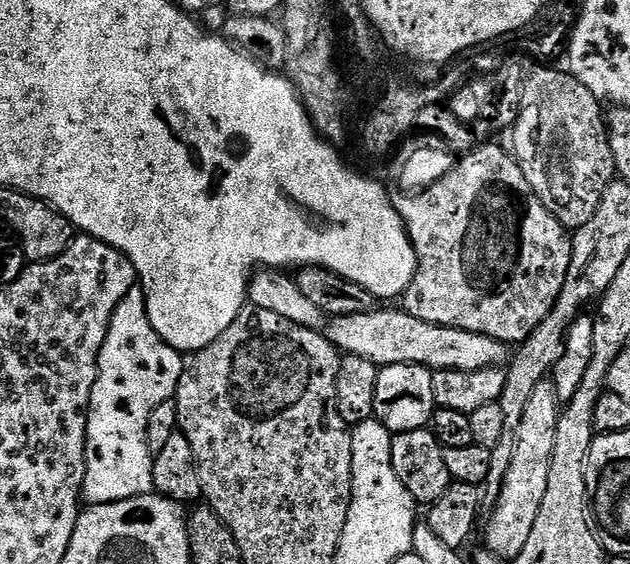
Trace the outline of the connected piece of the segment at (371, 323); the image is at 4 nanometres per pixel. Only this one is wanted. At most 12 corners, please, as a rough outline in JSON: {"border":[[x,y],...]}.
{"border":[[401,308],[331,317],[343,354],[431,371],[505,366],[505,341]]}

